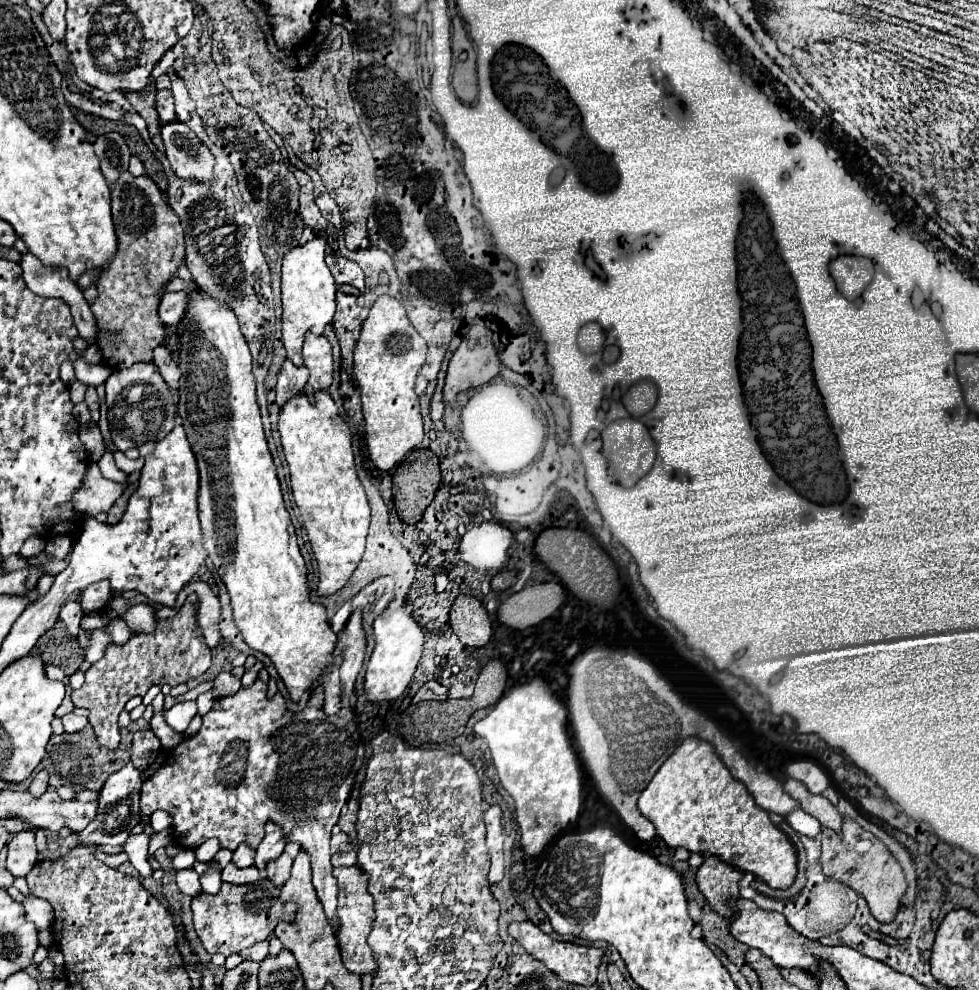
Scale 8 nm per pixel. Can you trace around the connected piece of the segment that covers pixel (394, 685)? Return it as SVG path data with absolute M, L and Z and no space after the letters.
M387 608L381 616L377 616L373 622L373 634L375 634L375 648L369 658L365 674L365 698L369 702L397 700L409 686L413 672L419 664L425 634L421 626L413 620L413 616L403 608Z

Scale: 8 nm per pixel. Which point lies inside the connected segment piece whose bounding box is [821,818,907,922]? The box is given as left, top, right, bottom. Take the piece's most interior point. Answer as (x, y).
(857, 858)

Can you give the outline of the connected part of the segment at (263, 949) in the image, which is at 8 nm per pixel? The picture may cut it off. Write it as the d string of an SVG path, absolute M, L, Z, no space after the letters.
M265 940L265 942L257 942L257 944L253 944L251 948L245 948L245 950L241 950L239 954L241 954L241 958L243 958L243 960L261 962L261 960L267 956L267 948L269 948L269 942Z

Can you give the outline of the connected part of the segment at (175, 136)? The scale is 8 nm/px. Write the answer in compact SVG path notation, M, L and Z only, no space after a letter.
M175 120L173 124L163 124L161 138L169 164L177 176L201 182L213 180L213 154L183 122Z

